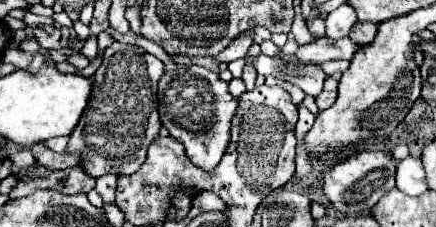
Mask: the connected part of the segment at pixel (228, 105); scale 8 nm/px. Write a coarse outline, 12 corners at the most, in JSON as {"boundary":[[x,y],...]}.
{"boundary":[[176,65],[158,113],[190,161],[212,171],[238,101],[216,71]]}

